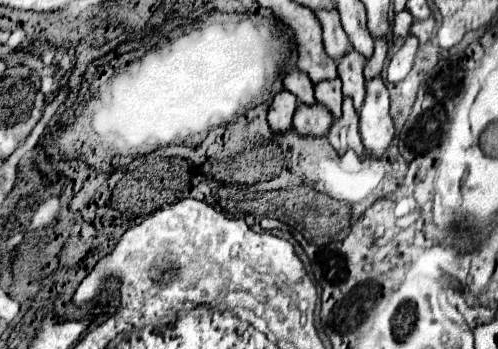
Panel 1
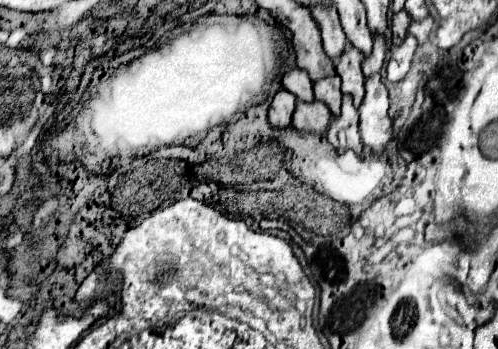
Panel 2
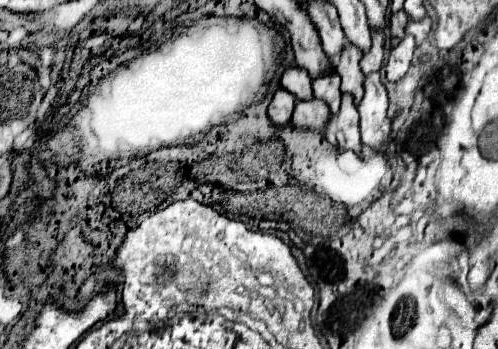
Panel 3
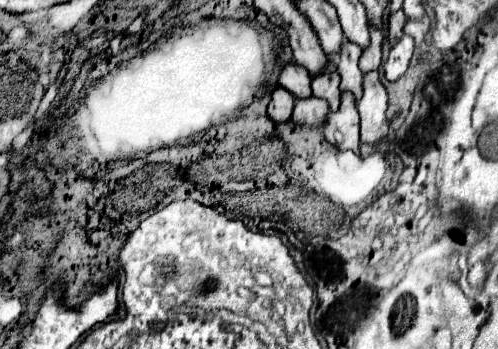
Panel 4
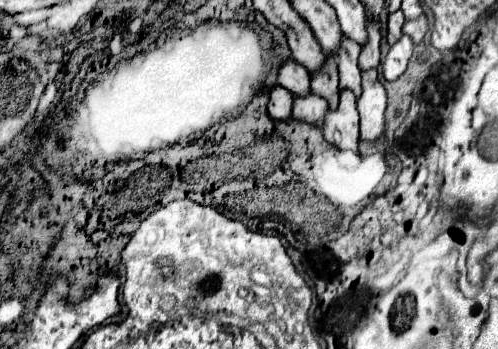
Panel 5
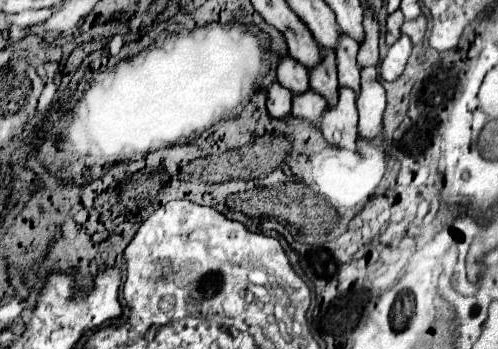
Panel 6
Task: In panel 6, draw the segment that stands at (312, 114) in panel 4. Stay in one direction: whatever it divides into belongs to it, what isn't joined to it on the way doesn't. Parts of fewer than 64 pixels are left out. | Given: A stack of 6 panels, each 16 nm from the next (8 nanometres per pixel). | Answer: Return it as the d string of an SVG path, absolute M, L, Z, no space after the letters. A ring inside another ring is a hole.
M312 90L306 94L296 94L292 100L292 116L294 118L320 122L320 116L324 116L324 108L328 108L326 100Z

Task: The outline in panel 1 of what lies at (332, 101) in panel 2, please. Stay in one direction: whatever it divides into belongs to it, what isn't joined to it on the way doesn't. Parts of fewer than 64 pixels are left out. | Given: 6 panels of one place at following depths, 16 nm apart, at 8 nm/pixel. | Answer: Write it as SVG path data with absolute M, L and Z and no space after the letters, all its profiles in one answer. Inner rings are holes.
M324 80L320 84L314 86L314 92L316 92L316 100L320 104L324 104L334 118L340 118L342 116L342 100L344 100L344 94L342 94L342 84L340 80Z

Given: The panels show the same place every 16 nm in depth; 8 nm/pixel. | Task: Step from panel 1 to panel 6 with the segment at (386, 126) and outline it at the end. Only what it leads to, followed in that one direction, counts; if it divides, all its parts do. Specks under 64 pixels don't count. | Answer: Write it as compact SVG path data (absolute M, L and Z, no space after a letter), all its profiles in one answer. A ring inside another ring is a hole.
M376 68L362 70L362 92L356 100L360 114L360 138L374 140L384 130L384 110L386 110L386 90L378 80Z

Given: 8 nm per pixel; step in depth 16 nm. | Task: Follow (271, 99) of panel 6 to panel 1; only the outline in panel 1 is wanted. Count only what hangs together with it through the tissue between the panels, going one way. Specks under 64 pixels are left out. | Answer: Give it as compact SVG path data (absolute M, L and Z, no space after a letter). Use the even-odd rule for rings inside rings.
M280 92L270 110L268 110L268 124L272 128L272 132L280 132L280 134L286 134L292 130L292 118L294 118L294 112L296 112L296 106L298 106L298 100L296 96L292 96L290 92Z

